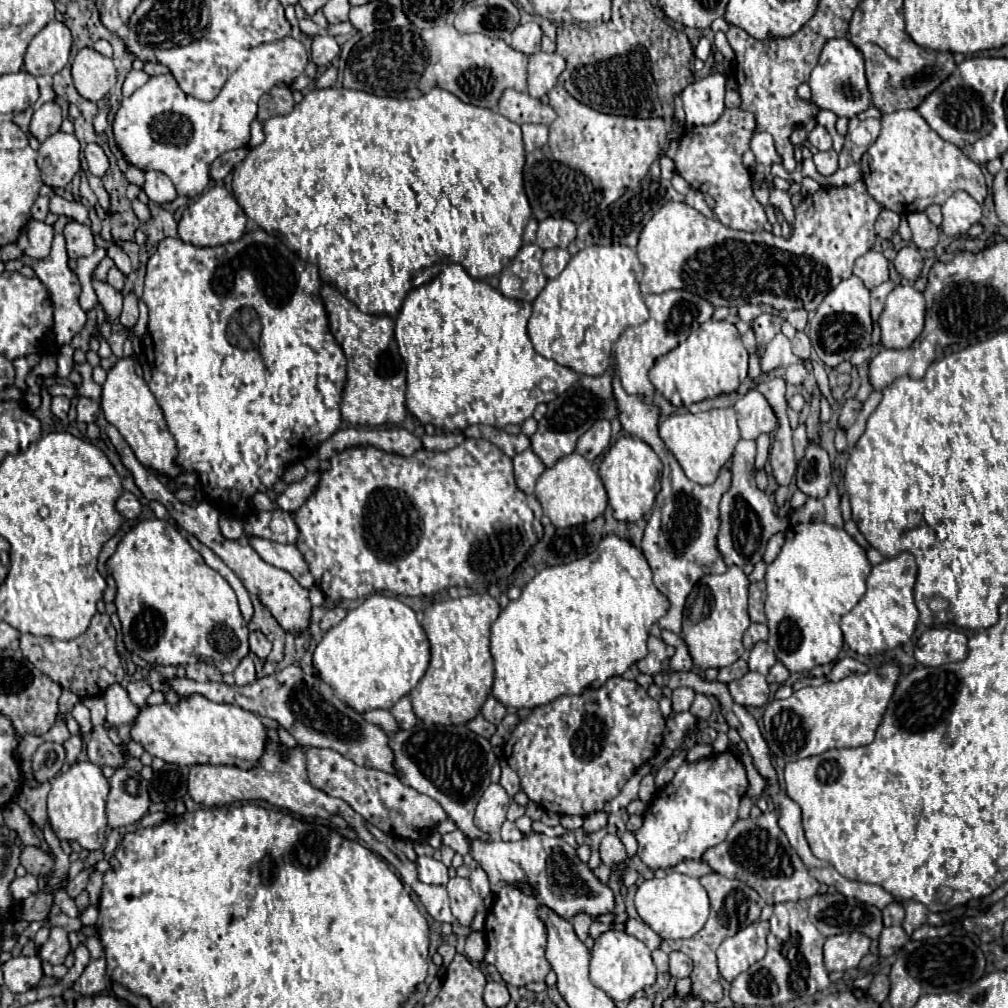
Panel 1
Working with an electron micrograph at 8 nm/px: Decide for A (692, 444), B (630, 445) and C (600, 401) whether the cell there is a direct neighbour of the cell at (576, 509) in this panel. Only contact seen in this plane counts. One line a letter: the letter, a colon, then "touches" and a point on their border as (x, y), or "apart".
A: apart
B: touches (603, 485)
C: touches (560, 458)

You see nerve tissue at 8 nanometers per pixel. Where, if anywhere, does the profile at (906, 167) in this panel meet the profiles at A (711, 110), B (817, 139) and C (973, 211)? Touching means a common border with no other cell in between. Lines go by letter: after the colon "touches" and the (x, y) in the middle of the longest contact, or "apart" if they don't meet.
A: apart
B: apart
C: touches (966, 192)

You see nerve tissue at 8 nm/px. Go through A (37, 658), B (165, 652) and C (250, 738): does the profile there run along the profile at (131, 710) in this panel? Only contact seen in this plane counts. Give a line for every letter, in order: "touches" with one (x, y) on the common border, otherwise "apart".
A: touches (112, 684)
B: apart
C: touches (136, 716)

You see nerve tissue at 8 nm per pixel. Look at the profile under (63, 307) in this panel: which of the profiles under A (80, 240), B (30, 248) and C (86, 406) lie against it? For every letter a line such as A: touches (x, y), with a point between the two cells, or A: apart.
A: touches (65, 245)
B: touches (49, 252)
C: apart

